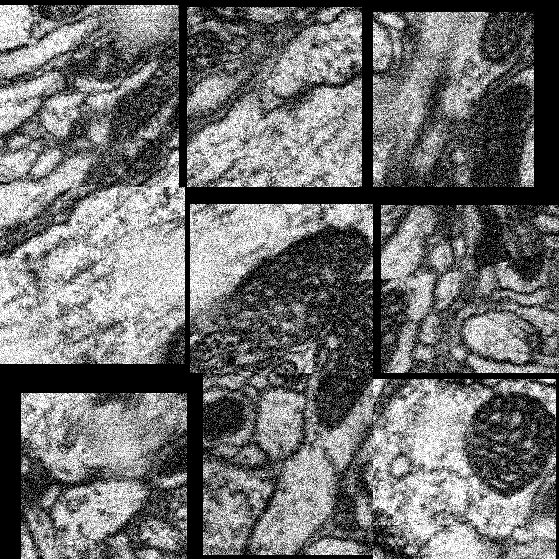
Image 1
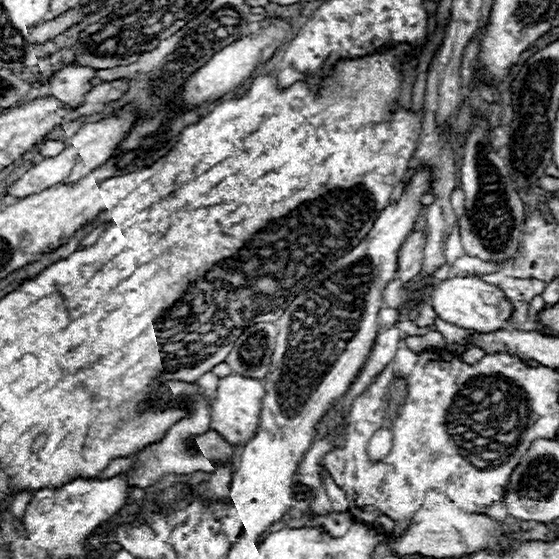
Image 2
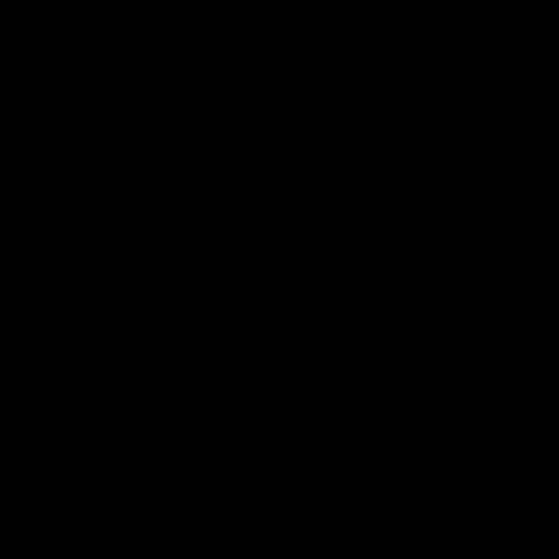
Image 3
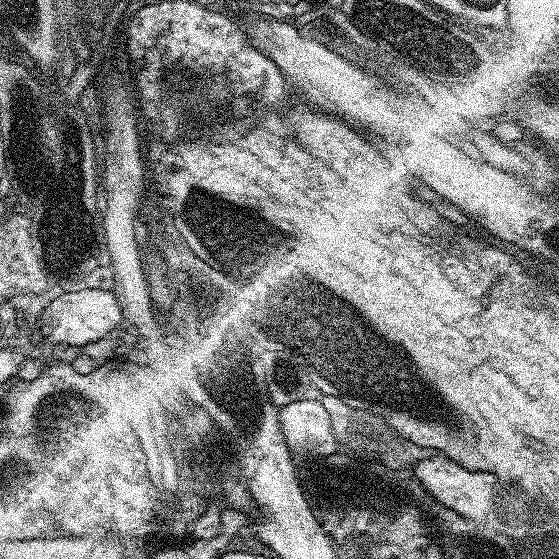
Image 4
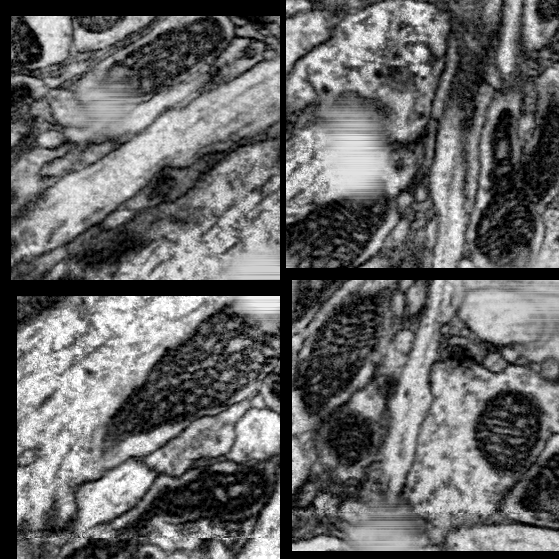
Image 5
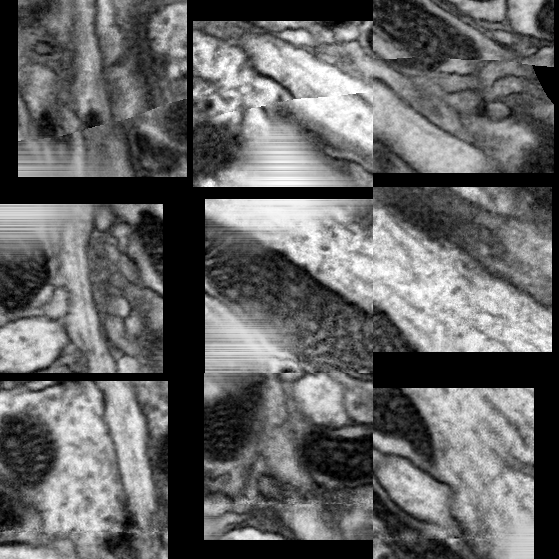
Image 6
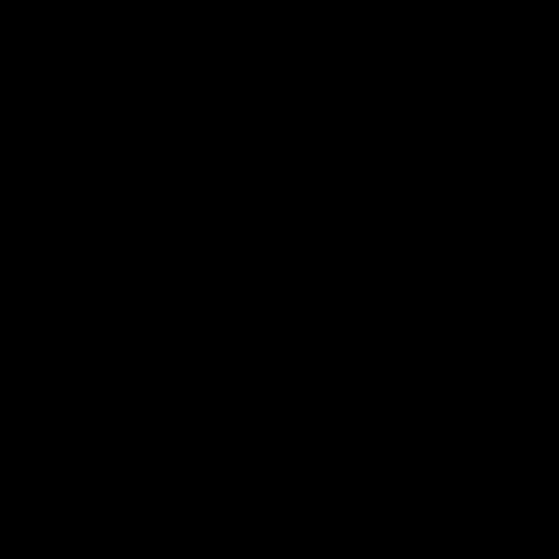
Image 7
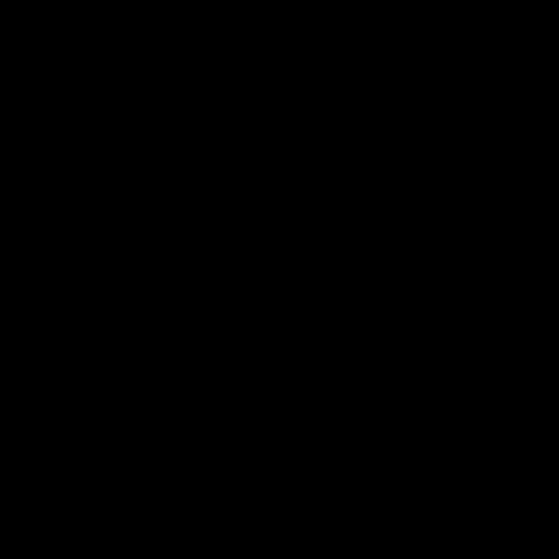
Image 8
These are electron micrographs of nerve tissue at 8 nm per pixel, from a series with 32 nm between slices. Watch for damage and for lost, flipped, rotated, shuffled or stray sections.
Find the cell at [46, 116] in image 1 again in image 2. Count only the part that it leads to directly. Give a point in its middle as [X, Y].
[69, 85]

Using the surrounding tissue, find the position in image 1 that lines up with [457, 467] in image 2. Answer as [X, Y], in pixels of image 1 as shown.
[477, 488]

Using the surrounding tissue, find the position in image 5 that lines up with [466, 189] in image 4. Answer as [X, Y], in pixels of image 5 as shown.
[94, 198]

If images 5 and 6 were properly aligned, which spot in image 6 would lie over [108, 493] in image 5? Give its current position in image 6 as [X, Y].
[425, 494]

